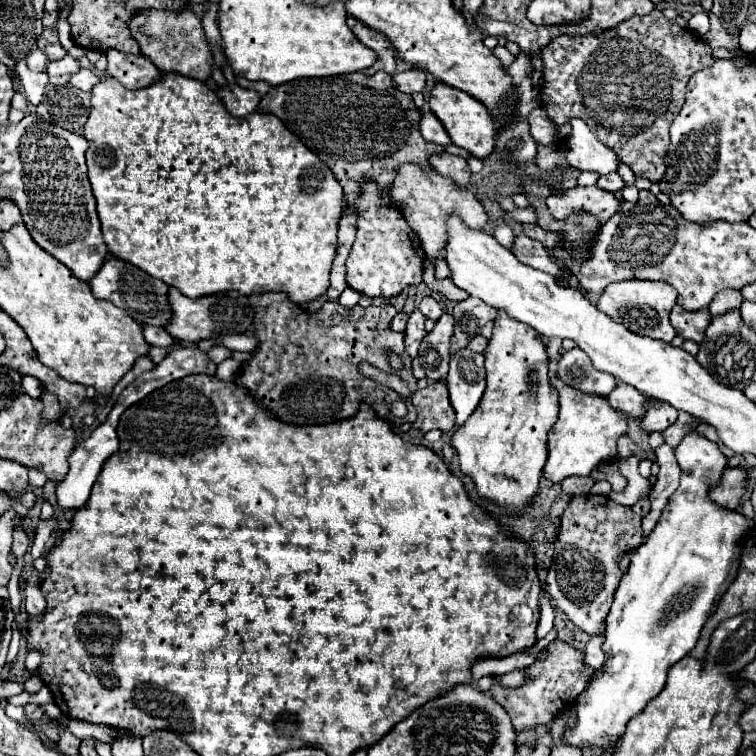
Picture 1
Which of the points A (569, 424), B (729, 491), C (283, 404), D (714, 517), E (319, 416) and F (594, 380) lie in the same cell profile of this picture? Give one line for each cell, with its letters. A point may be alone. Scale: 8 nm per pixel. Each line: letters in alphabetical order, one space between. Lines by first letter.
A
B
C E
D
F

